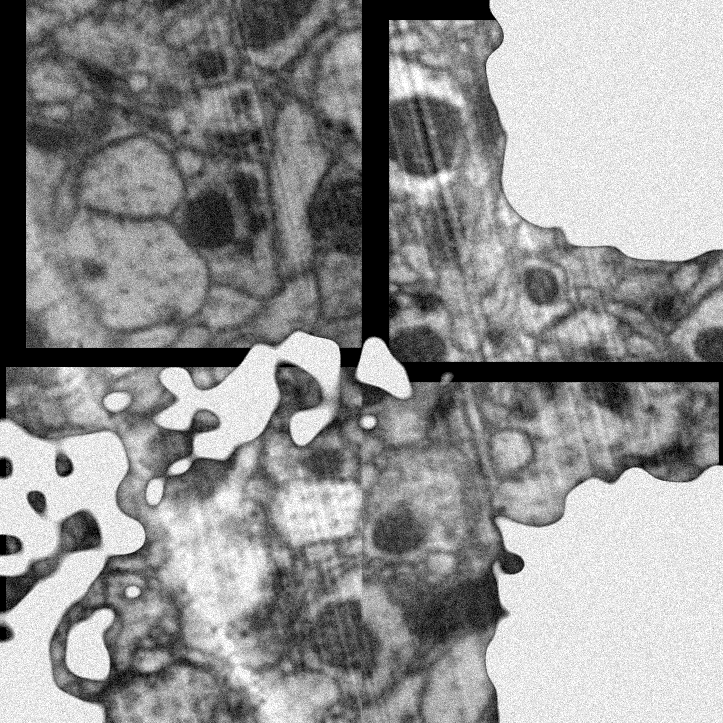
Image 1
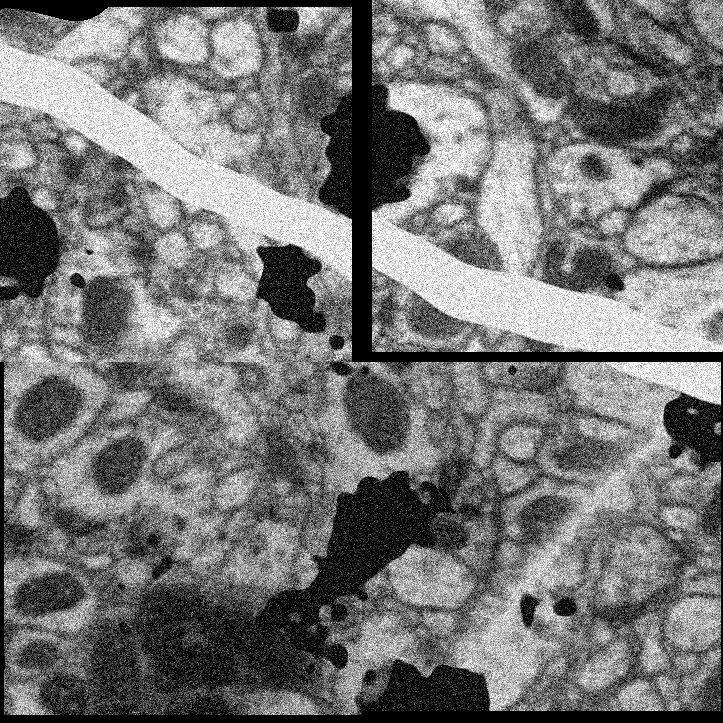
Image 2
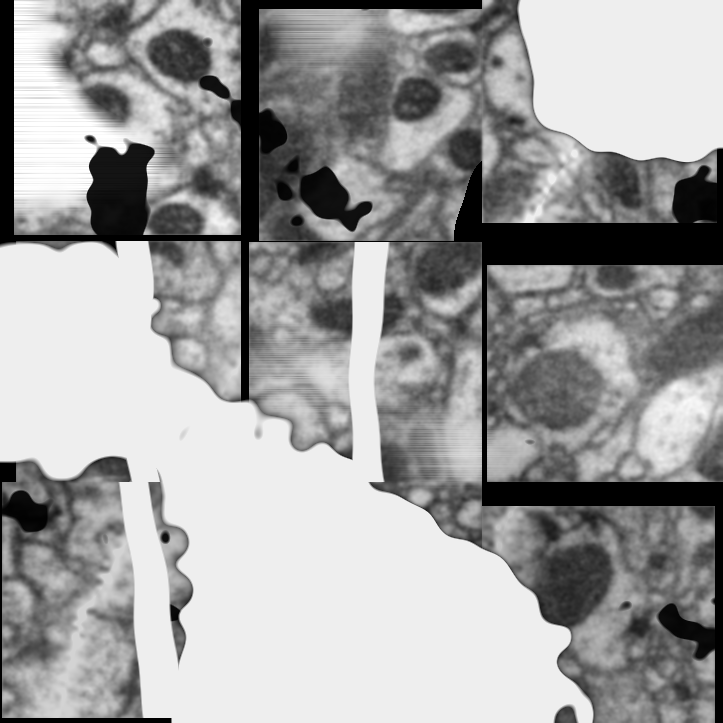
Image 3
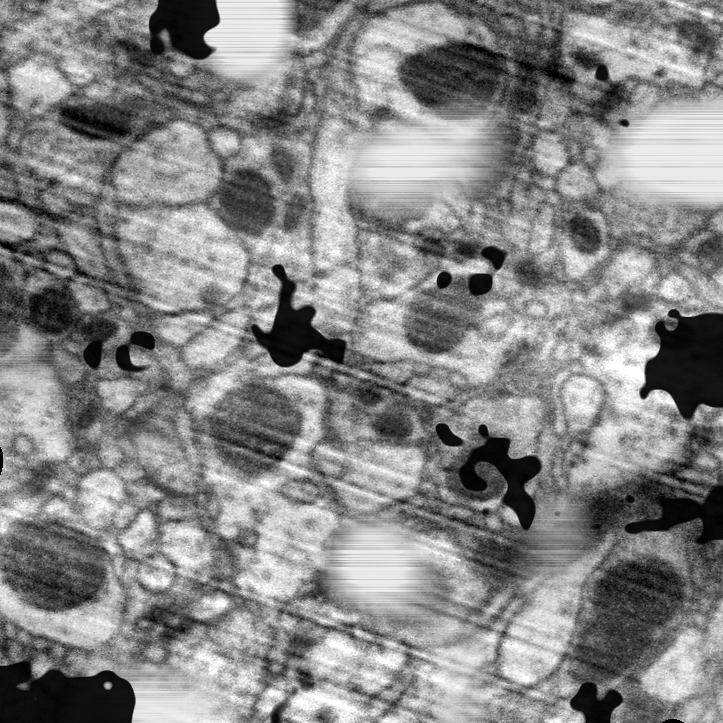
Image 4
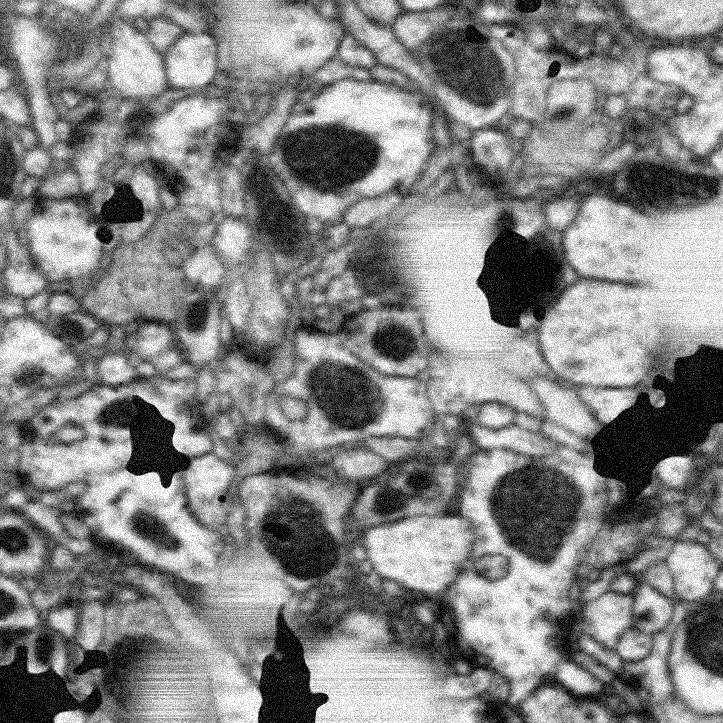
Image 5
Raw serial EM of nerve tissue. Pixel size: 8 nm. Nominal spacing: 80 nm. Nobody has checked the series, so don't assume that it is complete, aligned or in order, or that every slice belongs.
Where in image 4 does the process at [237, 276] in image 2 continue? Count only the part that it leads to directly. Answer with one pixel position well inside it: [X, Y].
[576, 185]

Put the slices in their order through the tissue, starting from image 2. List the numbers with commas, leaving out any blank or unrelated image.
2, 3, 1, 4, 5

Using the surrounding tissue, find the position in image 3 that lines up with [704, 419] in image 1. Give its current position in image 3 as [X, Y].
[187, 124]

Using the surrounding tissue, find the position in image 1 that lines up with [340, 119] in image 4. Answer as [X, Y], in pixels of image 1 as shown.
[300, 139]

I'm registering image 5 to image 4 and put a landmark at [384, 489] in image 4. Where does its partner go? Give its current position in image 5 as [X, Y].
[404, 565]

